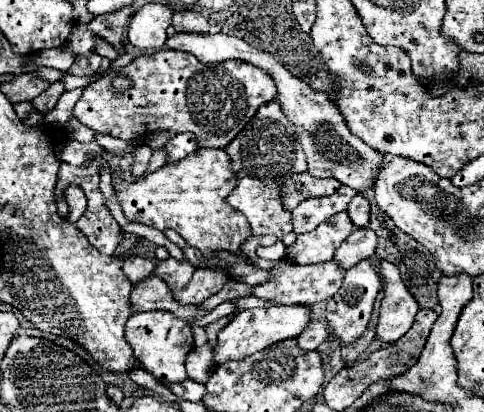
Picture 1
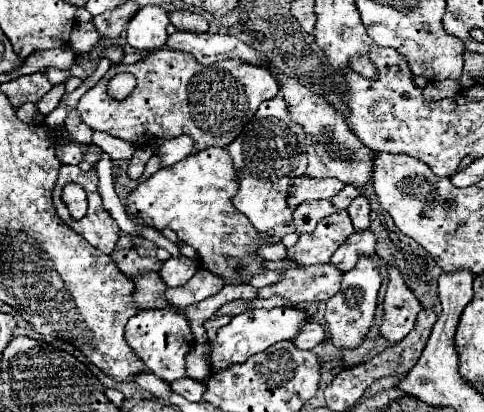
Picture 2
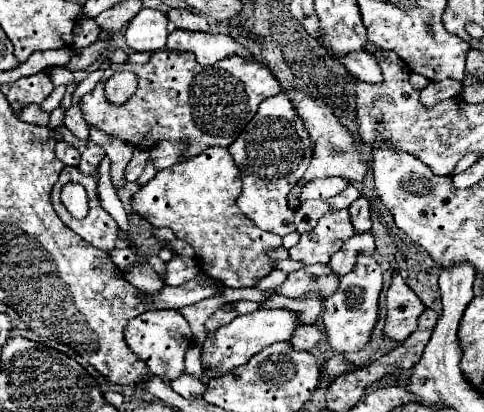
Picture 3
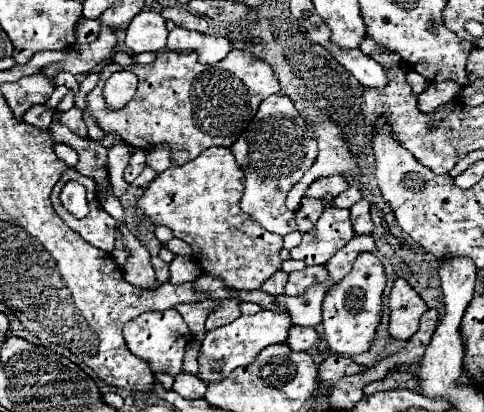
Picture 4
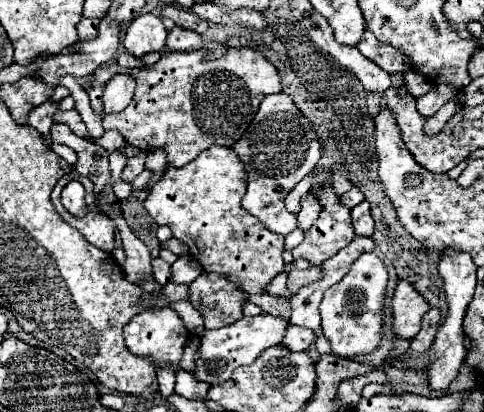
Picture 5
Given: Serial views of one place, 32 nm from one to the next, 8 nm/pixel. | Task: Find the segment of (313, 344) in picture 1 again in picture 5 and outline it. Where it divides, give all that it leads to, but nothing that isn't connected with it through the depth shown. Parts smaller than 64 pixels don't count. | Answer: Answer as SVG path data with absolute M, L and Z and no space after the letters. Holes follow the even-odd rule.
M290 326L282 340L282 346L286 346L292 352L302 352L302 350L308 350L308 346L314 342L316 342L314 330L304 326Z

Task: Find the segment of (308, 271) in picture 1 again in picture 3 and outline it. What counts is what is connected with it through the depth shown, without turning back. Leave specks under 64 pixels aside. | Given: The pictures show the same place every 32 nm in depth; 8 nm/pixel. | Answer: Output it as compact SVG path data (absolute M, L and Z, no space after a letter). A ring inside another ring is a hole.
M328 264L304 266L296 272L290 272L286 282L282 286L278 286L276 294L272 295L272 290L264 292L264 296L271 297L262 304L262 307L290 310L290 308L286 308L286 300L302 300L302 298L310 298L312 294L320 294L320 298L326 300L328 296L332 296L338 290L338 286L340 286L340 276Z

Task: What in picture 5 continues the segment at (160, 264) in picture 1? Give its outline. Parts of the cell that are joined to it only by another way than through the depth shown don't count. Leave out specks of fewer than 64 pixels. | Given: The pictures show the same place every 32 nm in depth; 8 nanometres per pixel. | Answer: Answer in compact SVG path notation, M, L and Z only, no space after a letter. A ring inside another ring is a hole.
M180 256L170 268L172 268L172 282L174 284L190 284L202 274L200 262L194 260L192 256Z

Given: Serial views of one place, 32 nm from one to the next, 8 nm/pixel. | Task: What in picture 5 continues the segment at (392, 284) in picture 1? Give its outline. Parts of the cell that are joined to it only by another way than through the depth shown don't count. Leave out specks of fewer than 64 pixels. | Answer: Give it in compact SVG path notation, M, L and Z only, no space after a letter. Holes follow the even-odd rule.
M398 280L392 296L392 330L398 338L412 338L420 330L420 320L428 312L428 302L404 280Z

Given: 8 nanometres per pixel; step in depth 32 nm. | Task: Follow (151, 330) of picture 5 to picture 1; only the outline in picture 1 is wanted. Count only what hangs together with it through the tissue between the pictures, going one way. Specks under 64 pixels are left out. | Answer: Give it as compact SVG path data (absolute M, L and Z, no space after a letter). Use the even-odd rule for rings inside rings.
M140 312L136 316L130 316L126 322L126 342L134 350L134 358L138 364L150 372L160 384L172 386L182 384L186 380L184 360L188 352L194 348L192 330L188 330L186 324L180 324L170 312Z

